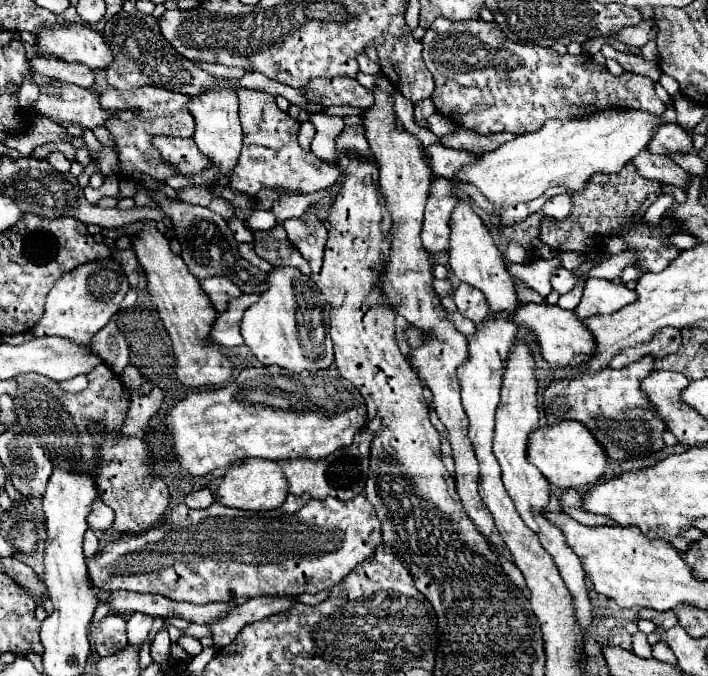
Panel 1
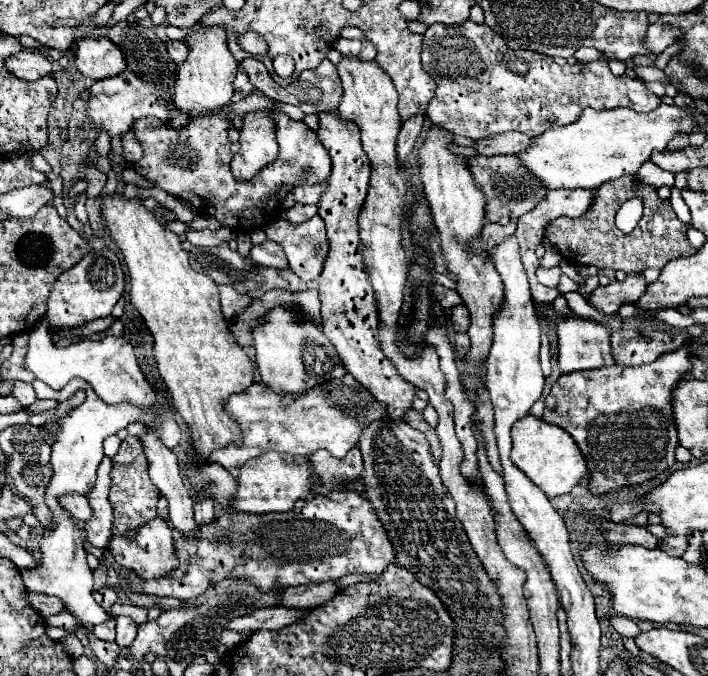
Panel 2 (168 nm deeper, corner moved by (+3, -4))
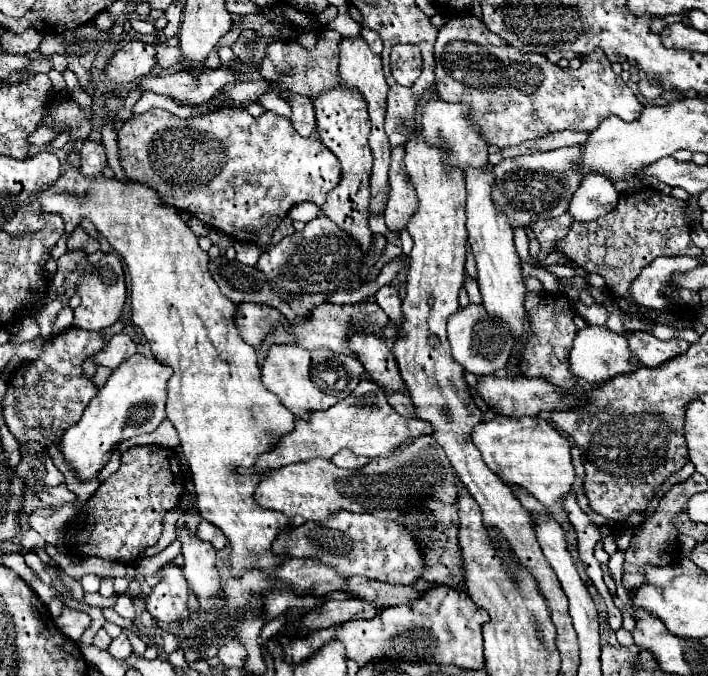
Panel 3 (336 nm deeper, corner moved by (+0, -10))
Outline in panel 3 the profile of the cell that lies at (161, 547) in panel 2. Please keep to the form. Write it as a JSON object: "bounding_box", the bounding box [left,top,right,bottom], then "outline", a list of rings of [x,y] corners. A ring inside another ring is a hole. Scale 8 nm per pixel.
{"bounding_box":[145,562,189,622],"outline":[[[167,562],[159,570],[161,582],[151,590],[145,600],[147,612],[159,622],[181,622],[189,616],[189,588],[187,580],[183,578],[183,568]]]}

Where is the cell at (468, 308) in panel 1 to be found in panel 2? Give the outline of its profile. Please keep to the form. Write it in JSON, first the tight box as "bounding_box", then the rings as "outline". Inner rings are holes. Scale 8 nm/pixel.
{"bounding_box":[450,304,470,332],"outline":[[[464,304],[452,308],[450,310],[450,318],[452,318],[452,326],[454,326],[456,332],[468,332],[470,320],[468,320],[468,308]]]}

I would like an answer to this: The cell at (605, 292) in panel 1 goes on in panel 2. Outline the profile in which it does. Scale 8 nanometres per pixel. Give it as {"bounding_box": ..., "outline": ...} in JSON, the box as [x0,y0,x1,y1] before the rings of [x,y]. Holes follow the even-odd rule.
{"bounding_box":[588,272,646,314],"outline":[[[632,272],[626,280],[610,282],[608,286],[598,286],[596,292],[588,298],[596,310],[602,314],[618,314],[618,308],[626,302],[638,302],[646,292],[646,280],[642,272]]]}

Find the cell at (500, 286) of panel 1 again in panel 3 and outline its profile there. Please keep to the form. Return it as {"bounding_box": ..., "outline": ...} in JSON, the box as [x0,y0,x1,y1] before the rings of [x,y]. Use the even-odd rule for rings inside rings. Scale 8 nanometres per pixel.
{"bounding_box":[423,96,487,174],"outline":[[[437,96],[431,98],[423,108],[423,138],[429,146],[435,146],[445,152],[445,164],[449,170],[461,168],[463,174],[467,168],[487,168],[487,144],[483,144],[483,138],[479,136],[477,128],[467,124],[467,108],[463,104],[447,104],[441,102]]]}

